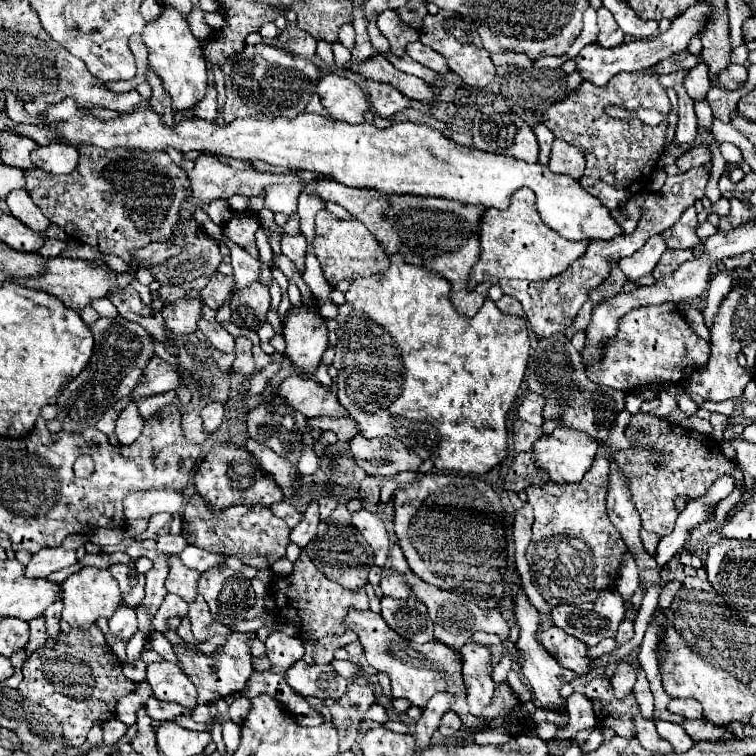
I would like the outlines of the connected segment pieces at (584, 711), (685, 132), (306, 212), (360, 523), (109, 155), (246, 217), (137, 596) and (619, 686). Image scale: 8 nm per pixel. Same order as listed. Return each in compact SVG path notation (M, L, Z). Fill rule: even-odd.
M573 691L569 697L567 697L567 713L569 713L569 725L565 729L559 729L555 733L555 741L567 741L571 739L571 731L573 735L583 731L583 729L591 729L597 725L597 719L595 719L595 713L593 713L593 707L589 703L589 699L577 691Z
M683 85L673 87L679 99L679 123L675 131L675 141L677 143L693 143L697 135L697 117L693 111L693 99L687 95Z
M307 185L303 189L303 193L299 195L299 217L301 217L301 233L305 235L307 243L313 241L313 219L317 215L317 211L321 211L325 207L325 201L315 193L315 187L313 185Z
M357 511L353 513L353 525L363 533L363 537L367 539L367 543L371 545L373 553L375 553L375 565L383 567L389 555L389 533L385 523L371 511Z
M81 145L79 163L73 173L49 175L47 171L33 169L29 171L27 179L31 199L41 207L43 215L51 223L57 223L61 229L65 229L69 239L97 247L105 255L117 255L125 263L131 261L129 251L133 247L145 247L151 241L171 239L173 231L179 229L185 231L187 245L175 259L171 259L171 265L149 269L161 283L180 283L200 276L209 277L221 265L223 257L219 245L197 227L195 219L179 225L179 207L187 195L189 179L185 171L177 167L163 151L137 151L127 147L115 147L113 151L105 151L99 147ZM103 193L111 193L113 201L105 201ZM201 255L205 259L203 267L181 277L176 275L175 269L181 263L193 261Z
M235 213L229 223L225 225L223 233L229 241L243 247L247 253L258 256L257 243L255 243L255 231L259 227L257 217L253 217L251 213Z
M111 565L109 573L115 577L119 589L121 589L121 597L123 597L123 605L137 605L143 597L145 597L145 575L137 573L137 569L133 565Z
M623 659L623 661L617 665L615 675L611 677L613 693L617 695L617 699L629 697L629 695L631 695L631 689L633 689L633 683L635 683L635 669L629 665L627 659Z

